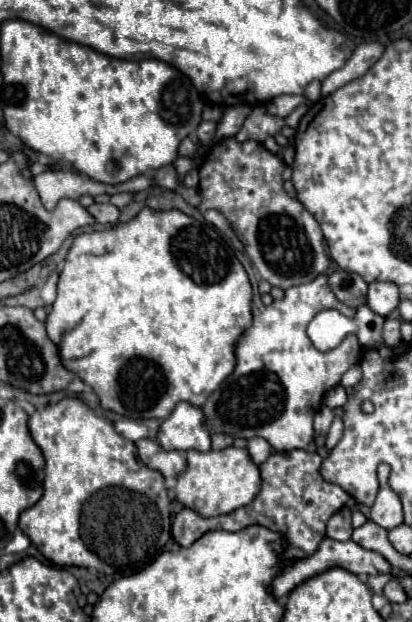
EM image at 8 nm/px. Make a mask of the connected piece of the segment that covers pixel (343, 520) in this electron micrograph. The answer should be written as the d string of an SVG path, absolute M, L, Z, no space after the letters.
M342 508L338 510L328 526L326 526L326 536L334 538L334 540L350 540L350 534L352 534L352 524L350 524L350 508Z

